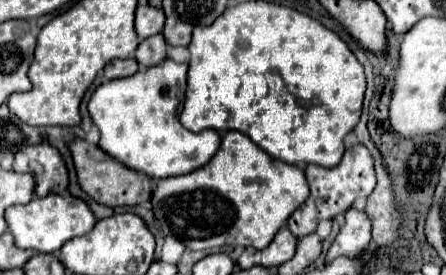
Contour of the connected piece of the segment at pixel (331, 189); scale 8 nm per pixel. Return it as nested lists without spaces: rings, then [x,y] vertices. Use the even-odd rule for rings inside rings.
[[[361,143],[349,147],[337,167],[327,169],[327,167],[319,167],[319,165],[307,165],[305,175],[307,175],[307,181],[309,181],[309,187],[311,187],[311,195],[287,221],[291,233],[299,239],[313,233],[321,219],[333,219],[335,215],[345,213],[357,197],[369,197],[371,191],[377,185],[373,157],[371,157],[369,149]]]

